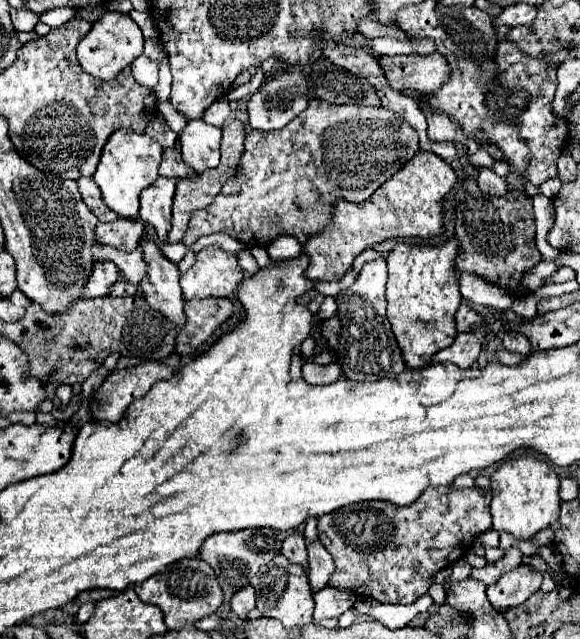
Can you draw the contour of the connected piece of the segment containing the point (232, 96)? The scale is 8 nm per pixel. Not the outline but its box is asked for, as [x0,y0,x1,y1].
[227,68,264,101]

